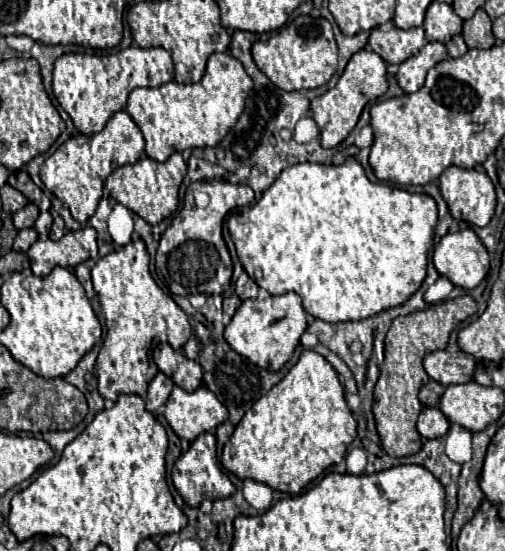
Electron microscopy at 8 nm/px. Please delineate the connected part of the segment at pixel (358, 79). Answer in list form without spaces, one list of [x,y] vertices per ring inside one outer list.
[[[371,49],[357,51],[349,59],[339,83],[333,89],[329,89],[325,95],[319,95],[311,101],[311,115],[313,115],[315,123],[319,125],[321,145],[323,147],[337,147],[357,125],[357,119],[359,119],[363,107],[369,101],[381,97],[385,91],[387,91],[385,61]]]

